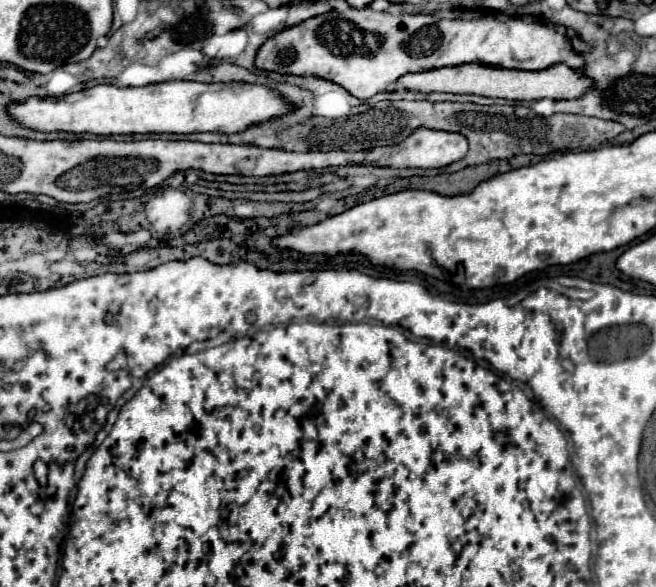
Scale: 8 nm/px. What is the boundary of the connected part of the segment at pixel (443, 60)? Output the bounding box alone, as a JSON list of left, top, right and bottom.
[256,8,574,100]

